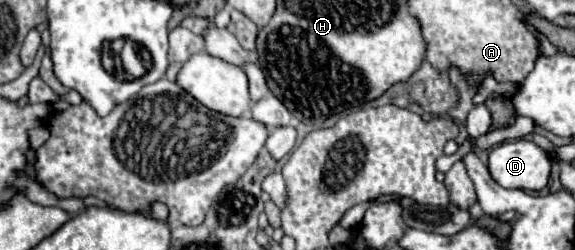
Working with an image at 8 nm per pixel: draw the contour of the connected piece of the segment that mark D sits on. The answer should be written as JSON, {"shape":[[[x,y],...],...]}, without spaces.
{"shape":[[[513,140],[513,142],[503,142],[495,148],[489,150],[489,172],[495,178],[497,184],[501,184],[503,188],[519,188],[519,190],[529,190],[529,192],[539,192],[549,184],[551,178],[551,166],[553,166],[553,158],[539,148],[537,144],[533,144],[531,140]]]}

